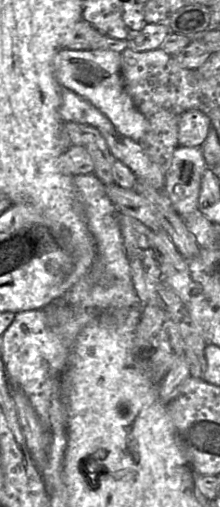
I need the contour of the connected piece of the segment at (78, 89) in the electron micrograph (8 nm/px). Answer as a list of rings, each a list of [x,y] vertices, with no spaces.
[[[61,49],[53,60],[53,73],[62,87],[88,100],[113,123],[119,133],[140,141],[148,130],[148,119],[136,108],[126,92],[120,68],[121,53],[107,49]]]

